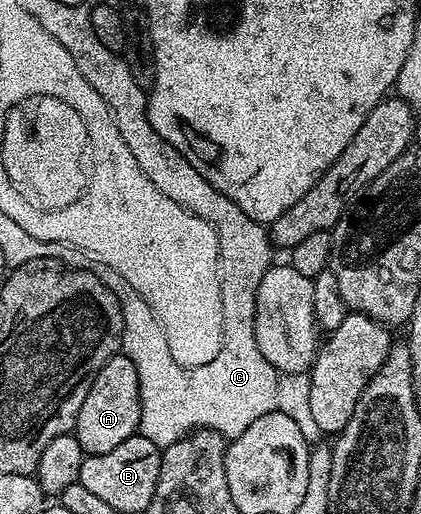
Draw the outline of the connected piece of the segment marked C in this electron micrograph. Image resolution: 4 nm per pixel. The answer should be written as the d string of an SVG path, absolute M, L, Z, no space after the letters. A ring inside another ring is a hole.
M122 59L118 63L118 68L86 68L86 78L109 104L121 137L140 162L140 170L148 174L156 190L172 196L177 204L184 206L196 216L204 217L207 222L217 227L220 246L218 258L222 270L222 301L224 302L224 346L220 354L211 364L205 364L199 368L182 368L168 350L168 338L164 338L164 330L160 322L140 324L138 320L134 320L136 290L132 290L128 278L124 278L124 274L110 276L108 290L112 290L112 294L120 302L124 318L120 352L121 355L129 358L132 366L136 366L136 374L140 378L138 389L142 399L142 417L138 423L138 432L160 449L172 446L172 442L184 438L196 428L211 428L219 432L221 436L233 438L244 434L244 430L248 430L248 426L252 426L256 418L264 418L264 414L278 408L277 388L280 373L271 366L268 358L264 358L264 354L260 354L260 346L256 344L256 292L260 290L260 278L264 278L264 274L272 267L270 234L267 225L257 224L252 218L248 218L248 214L244 214L244 210L240 210L240 206L236 206L232 198L220 194L220 190L216 190L216 186L212 186L212 182L208 182L208 178L204 178L204 174L200 174L200 170L196 170L196 166L192 166L188 158L180 154L180 150L164 142L164 138L160 138L160 134L152 130L152 122L146 113L147 89L138 87L134 98L128 98L128 84L126 84L128 80L106 80L106 76L124 76L126 69L125 59Z

